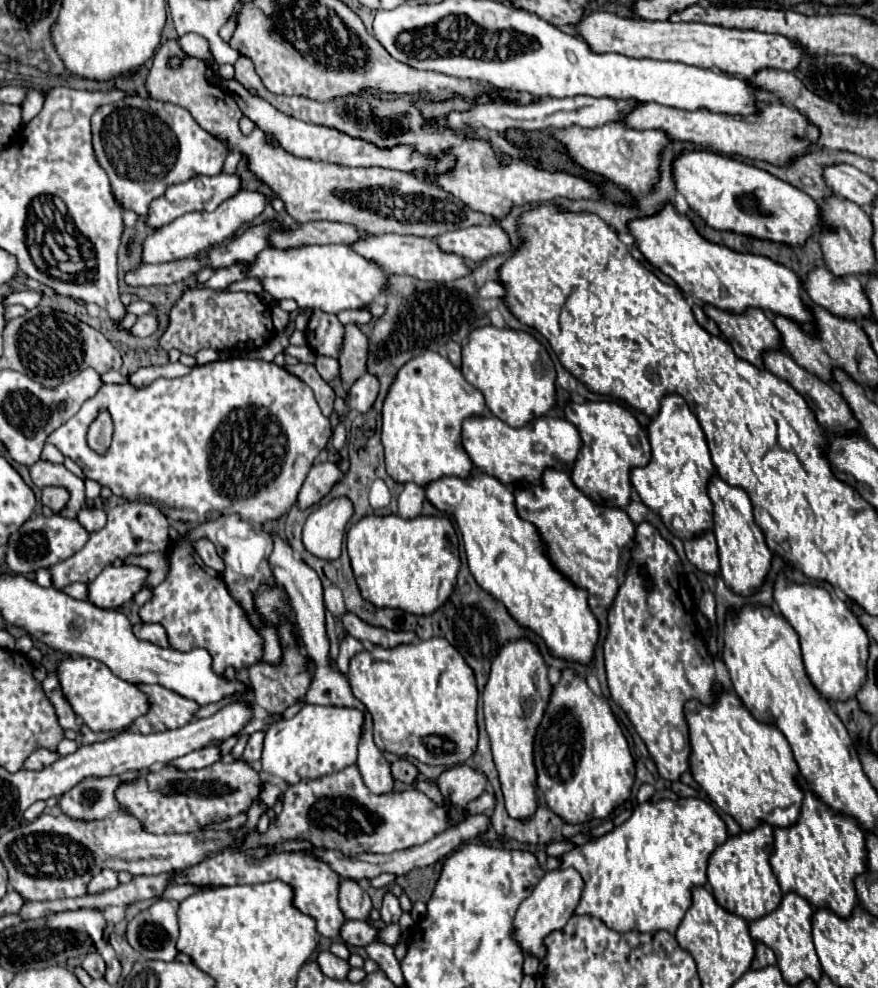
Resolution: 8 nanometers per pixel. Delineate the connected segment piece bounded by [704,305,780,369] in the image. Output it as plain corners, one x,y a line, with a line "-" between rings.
704,305
704,311
710,319
718,323
734,353
760,369
764,369
762,351
770,351
770,347
780,347
780,333
776,325
760,309
748,309
744,315
732,315
712,305

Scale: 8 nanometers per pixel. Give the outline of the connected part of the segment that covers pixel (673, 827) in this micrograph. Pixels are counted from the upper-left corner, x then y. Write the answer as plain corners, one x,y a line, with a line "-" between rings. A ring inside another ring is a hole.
698,797
646,801
636,807
632,817
608,835
590,841
562,855
560,867
574,867
584,879
584,891
576,907
578,915
594,915
618,933
626,931
668,931
676,933
686,909
692,903
690,889
704,885
710,853
728,839
728,829
718,809

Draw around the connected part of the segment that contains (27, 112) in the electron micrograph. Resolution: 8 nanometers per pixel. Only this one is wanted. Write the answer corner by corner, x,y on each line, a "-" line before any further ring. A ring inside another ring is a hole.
40,89
28,91
28,93
26,93
26,99
24,99
24,103
22,103
22,119
24,119
24,123
28,123
32,117
36,117
36,115
40,113
42,105
44,105
44,95
42,95
42,91
40,91

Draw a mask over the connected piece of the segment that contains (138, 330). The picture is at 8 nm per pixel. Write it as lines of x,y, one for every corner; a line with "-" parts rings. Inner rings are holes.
142,315
142,317
138,317
136,325
130,329
130,333
134,337
148,337
148,335
152,335
156,331
158,331
158,323
156,323
154,315

